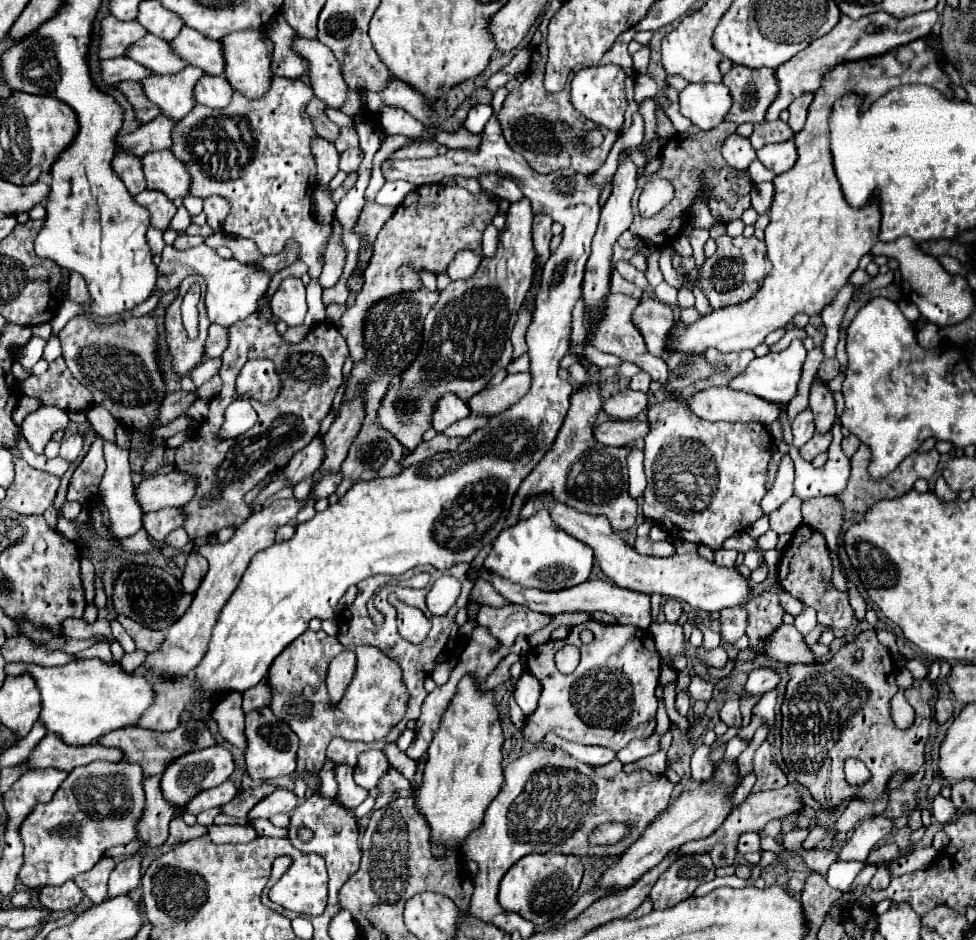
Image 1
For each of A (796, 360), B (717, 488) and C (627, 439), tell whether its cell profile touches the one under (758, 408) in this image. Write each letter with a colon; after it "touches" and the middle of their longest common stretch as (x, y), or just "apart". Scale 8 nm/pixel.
A: touches (754, 394)
B: touches (718, 420)
C: apart

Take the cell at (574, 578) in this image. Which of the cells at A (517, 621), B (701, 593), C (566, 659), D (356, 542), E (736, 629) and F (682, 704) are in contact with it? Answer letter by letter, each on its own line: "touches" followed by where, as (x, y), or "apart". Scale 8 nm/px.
A: apart
B: touches (561, 529)
C: apart
D: touches (498, 533)
E: apart
F: apart

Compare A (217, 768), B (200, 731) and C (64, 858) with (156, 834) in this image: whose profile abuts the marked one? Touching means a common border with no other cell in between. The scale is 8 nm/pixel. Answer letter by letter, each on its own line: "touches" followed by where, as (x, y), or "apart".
A: touches (163, 793)
B: touches (152, 775)
C: touches (144, 808)

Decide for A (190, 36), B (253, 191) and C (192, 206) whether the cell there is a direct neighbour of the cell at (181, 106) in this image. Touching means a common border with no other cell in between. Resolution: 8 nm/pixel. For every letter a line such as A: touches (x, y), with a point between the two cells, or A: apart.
A: touches (198, 67)
B: touches (189, 112)
C: apart

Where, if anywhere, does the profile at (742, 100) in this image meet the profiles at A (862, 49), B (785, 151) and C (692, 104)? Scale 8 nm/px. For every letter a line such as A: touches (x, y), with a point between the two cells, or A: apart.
A: touches (776, 96)
B: apart
C: touches (731, 98)

